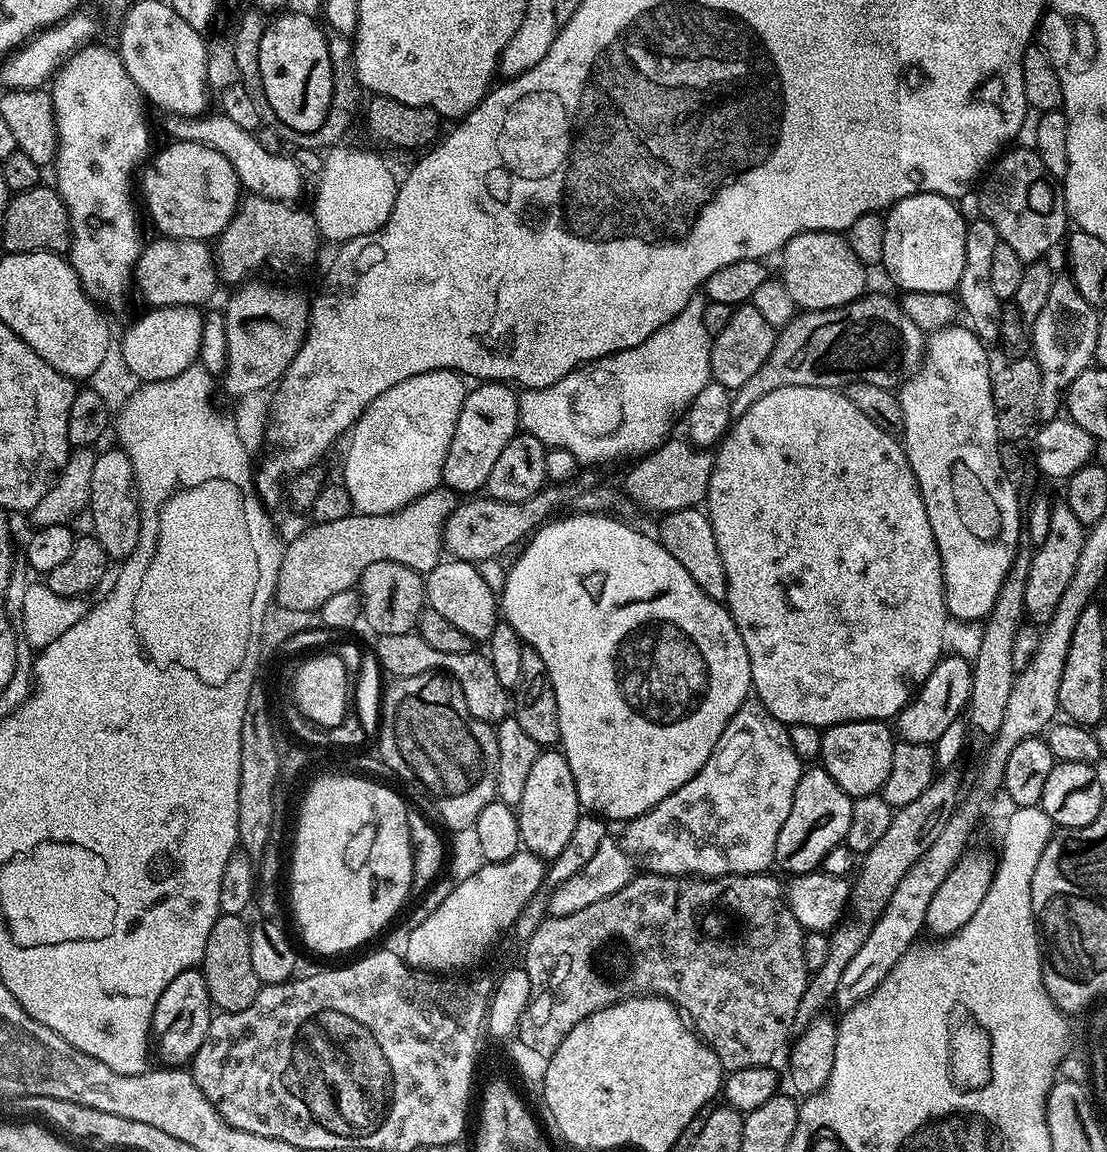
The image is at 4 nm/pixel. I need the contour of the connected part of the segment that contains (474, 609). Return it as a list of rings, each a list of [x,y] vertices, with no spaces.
[[[453,558],[441,559],[426,574],[427,607],[438,610],[442,618],[458,626],[462,634],[466,634],[474,642],[486,642],[494,634],[494,626],[498,623],[498,596],[493,593],[482,578],[479,567],[470,561]]]

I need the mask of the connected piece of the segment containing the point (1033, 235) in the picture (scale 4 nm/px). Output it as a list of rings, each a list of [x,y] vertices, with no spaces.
[[[1019,146],[1009,147],[987,169],[986,175],[979,181],[978,192],[979,188],[979,215],[988,220],[990,226],[994,226],[994,230],[1000,235],[1000,243],[1012,247],[1014,254],[1018,254],[1018,258],[1022,258],[1026,262],[1043,261],[1047,257],[1044,255],[1060,239],[1060,243],[1065,239],[1070,228],[1070,217],[1068,208],[1064,205],[1064,189],[1058,183],[1057,177],[1051,176],[1046,170],[1046,166],[1042,166],[1042,158],[1038,158],[1038,154],[1033,149]]]

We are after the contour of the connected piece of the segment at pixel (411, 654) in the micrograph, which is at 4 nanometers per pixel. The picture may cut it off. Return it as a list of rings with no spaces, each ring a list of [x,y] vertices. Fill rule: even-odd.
[[[415,631],[406,634],[376,636],[374,642],[376,642],[375,658],[389,677],[410,678],[427,672],[447,674],[462,690],[462,694],[466,698],[466,706],[470,706],[470,714],[474,714],[474,718],[495,726],[509,715],[509,689],[504,688],[502,682],[498,682],[498,678],[494,674],[494,666],[483,651],[442,654],[442,650],[433,650],[429,644],[422,642],[422,638],[417,636]]]

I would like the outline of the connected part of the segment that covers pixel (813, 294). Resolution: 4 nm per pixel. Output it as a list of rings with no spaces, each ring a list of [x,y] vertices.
[[[803,232],[779,253],[779,279],[790,290],[797,309],[817,312],[827,308],[846,306],[865,295],[864,272],[866,265],[850,250],[847,239],[838,232]]]

